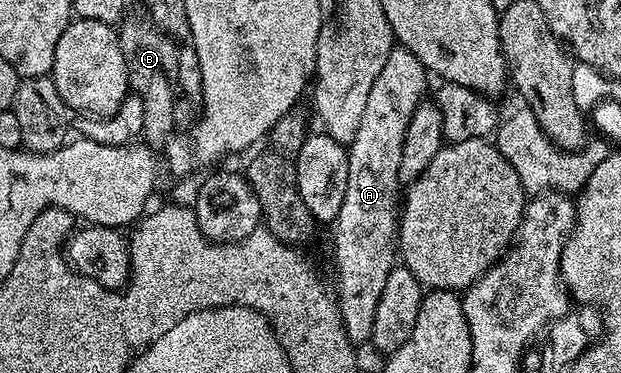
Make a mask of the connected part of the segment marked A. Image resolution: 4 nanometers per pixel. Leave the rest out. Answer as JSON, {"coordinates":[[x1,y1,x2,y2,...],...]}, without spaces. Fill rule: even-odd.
{"coordinates":[[400,44,394,45,393,51,387,56,387,64,383,64,375,84,371,84,367,105,359,120,359,132,355,132,355,140,347,146,347,192,343,196,343,208,339,208,339,216,331,223,331,230,333,254,337,257,337,286,341,289,335,294,335,306,345,334,354,344,370,341,371,328,375,324,375,307,379,304,379,295,383,293,383,284,387,284,389,271,395,265,395,237,399,232,399,156,403,156,403,136,407,132,407,124,411,124,415,108,419,108,426,97,428,77,430,75,425,65,410,50]]}

